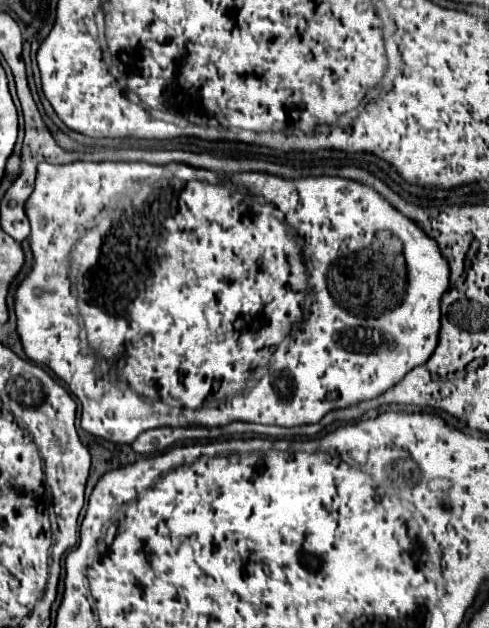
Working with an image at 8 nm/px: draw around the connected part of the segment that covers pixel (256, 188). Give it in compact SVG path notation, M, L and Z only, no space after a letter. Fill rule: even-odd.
M72 162L64 166L40 164L38 168L36 188L32 192L32 200L28 200L28 220L32 226L30 246L34 252L34 268L30 276L16 290L18 334L28 358L34 360L36 364L50 366L50 370L68 384L72 394L76 394L76 398L82 404L82 428L86 432L110 442L132 444L138 438L138 434L142 434L144 430L160 428L160 426L188 426L188 424L224 426L232 420L276 424L276 426L314 424L316 420L320 420L320 416L324 416L332 408L344 408L358 404L360 400L376 398L380 392L386 392L392 384L396 384L400 376L410 372L414 366L424 364L424 360L432 356L432 348L436 348L436 332L440 330L440 296L448 290L448 264L440 256L436 244L432 244L432 240L428 240L428 236L424 236L420 228L416 228L418 262L416 264L406 262L408 292L402 304L396 306L392 312L386 312L378 318L352 316L332 300L326 288L326 272L336 258L368 248L372 244L372 238L380 230L388 230L394 236L398 236L398 216L394 214L400 212L396 212L374 188L334 176L286 180L260 172L240 174L240 192L228 186L208 184L202 180L216 180L216 176L212 176L212 172L208 170L198 168L196 172L196 168L192 166L174 164L174 162L166 166L150 166L146 162ZM88 204L110 204L104 216L100 216L100 224L96 224L96 228L88 228L90 226L88 224L90 220L86 220ZM64 260L70 260L70 268L66 272L64 272ZM308 292L314 294L314 302L310 314L300 316L300 296L306 296ZM264 358L270 360L266 366L254 366L258 364L258 360ZM208 398L214 398L216 402L208 406Z

